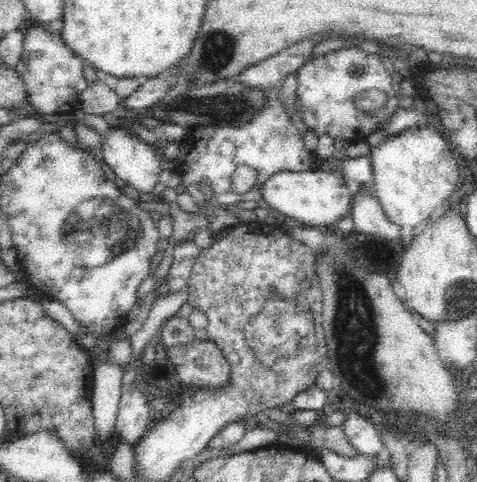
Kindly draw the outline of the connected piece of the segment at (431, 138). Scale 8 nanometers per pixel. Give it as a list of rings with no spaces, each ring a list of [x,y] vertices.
[[[428,123],[416,124],[412,128],[385,136],[369,154],[375,180],[375,197],[381,204],[388,220],[401,227],[407,225],[418,229],[428,218],[432,218],[444,209],[451,193],[456,188],[460,167],[458,159],[443,133],[432,132],[428,128]]]

